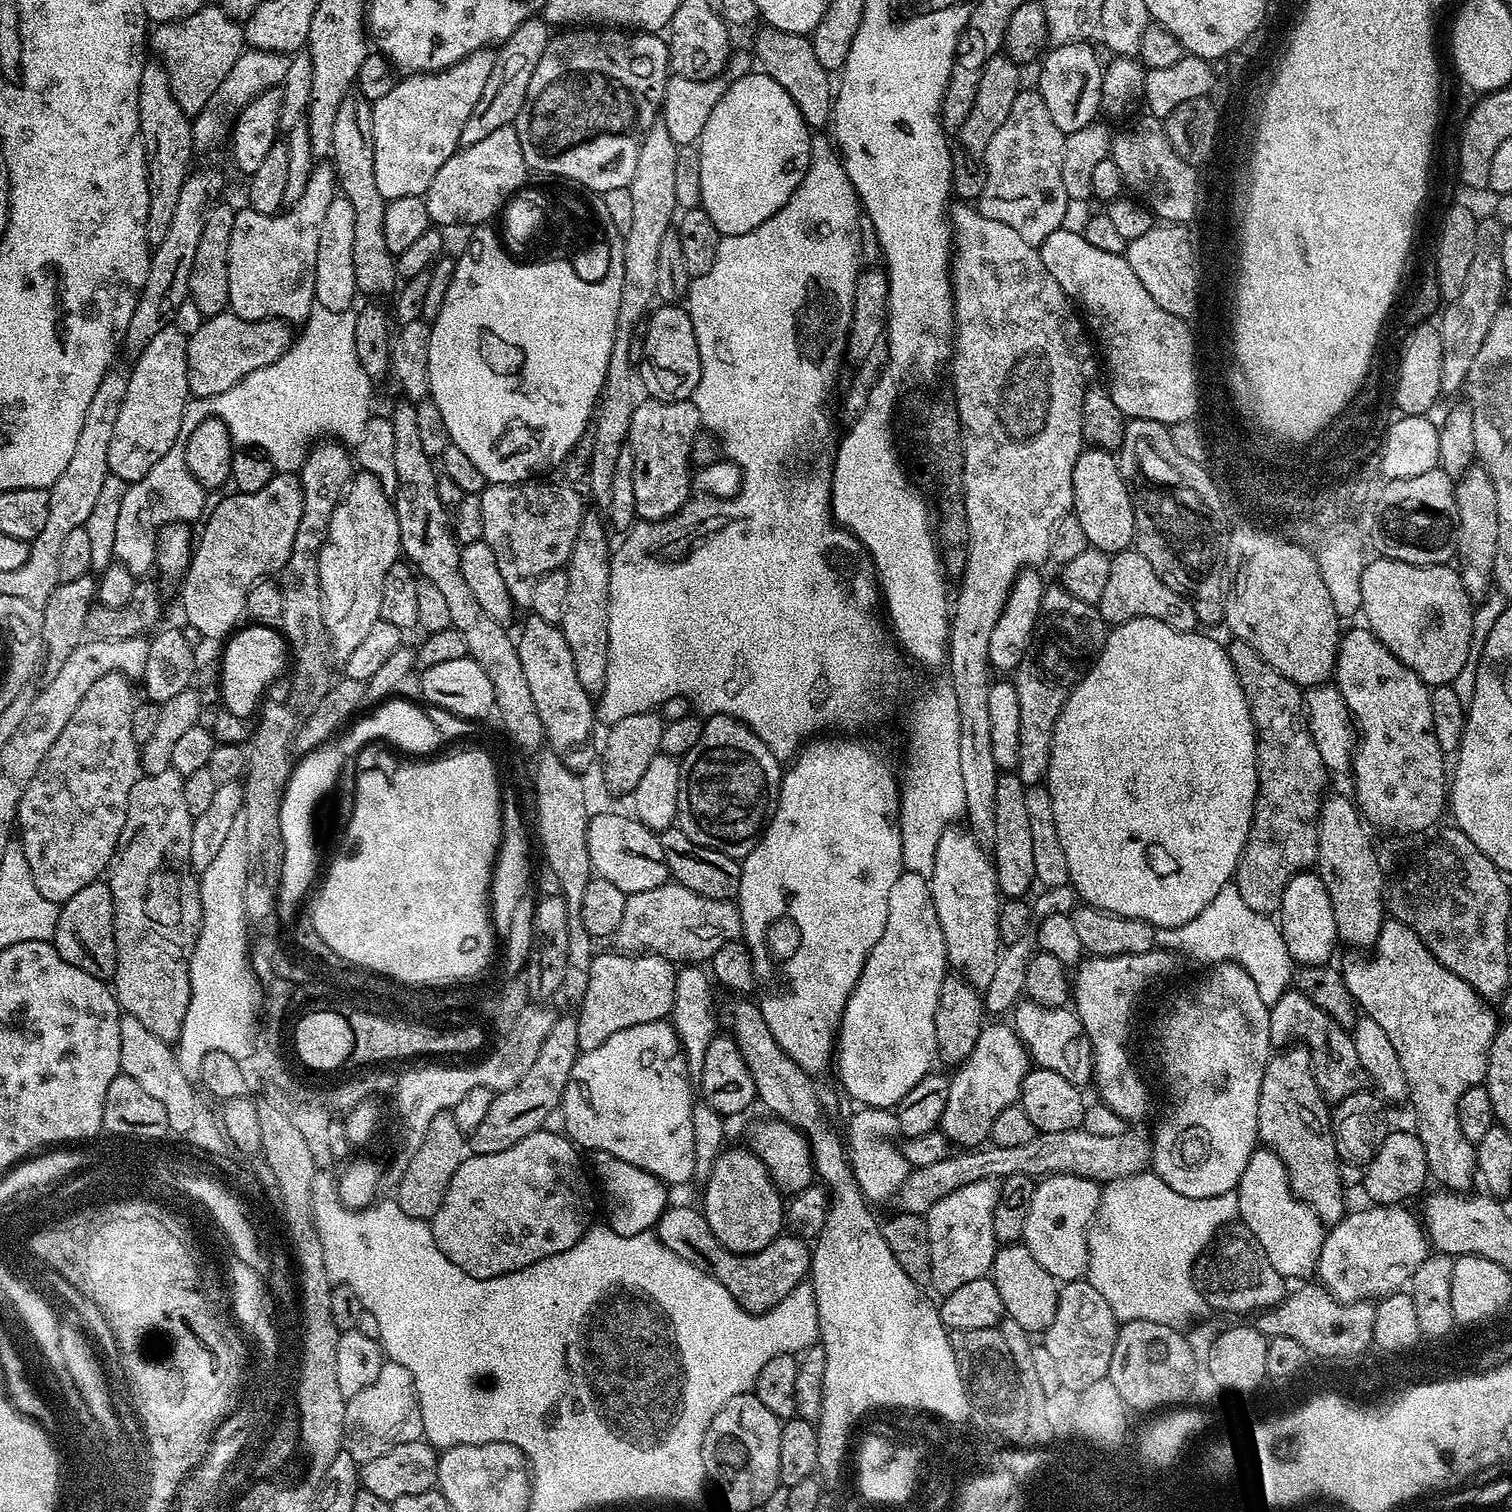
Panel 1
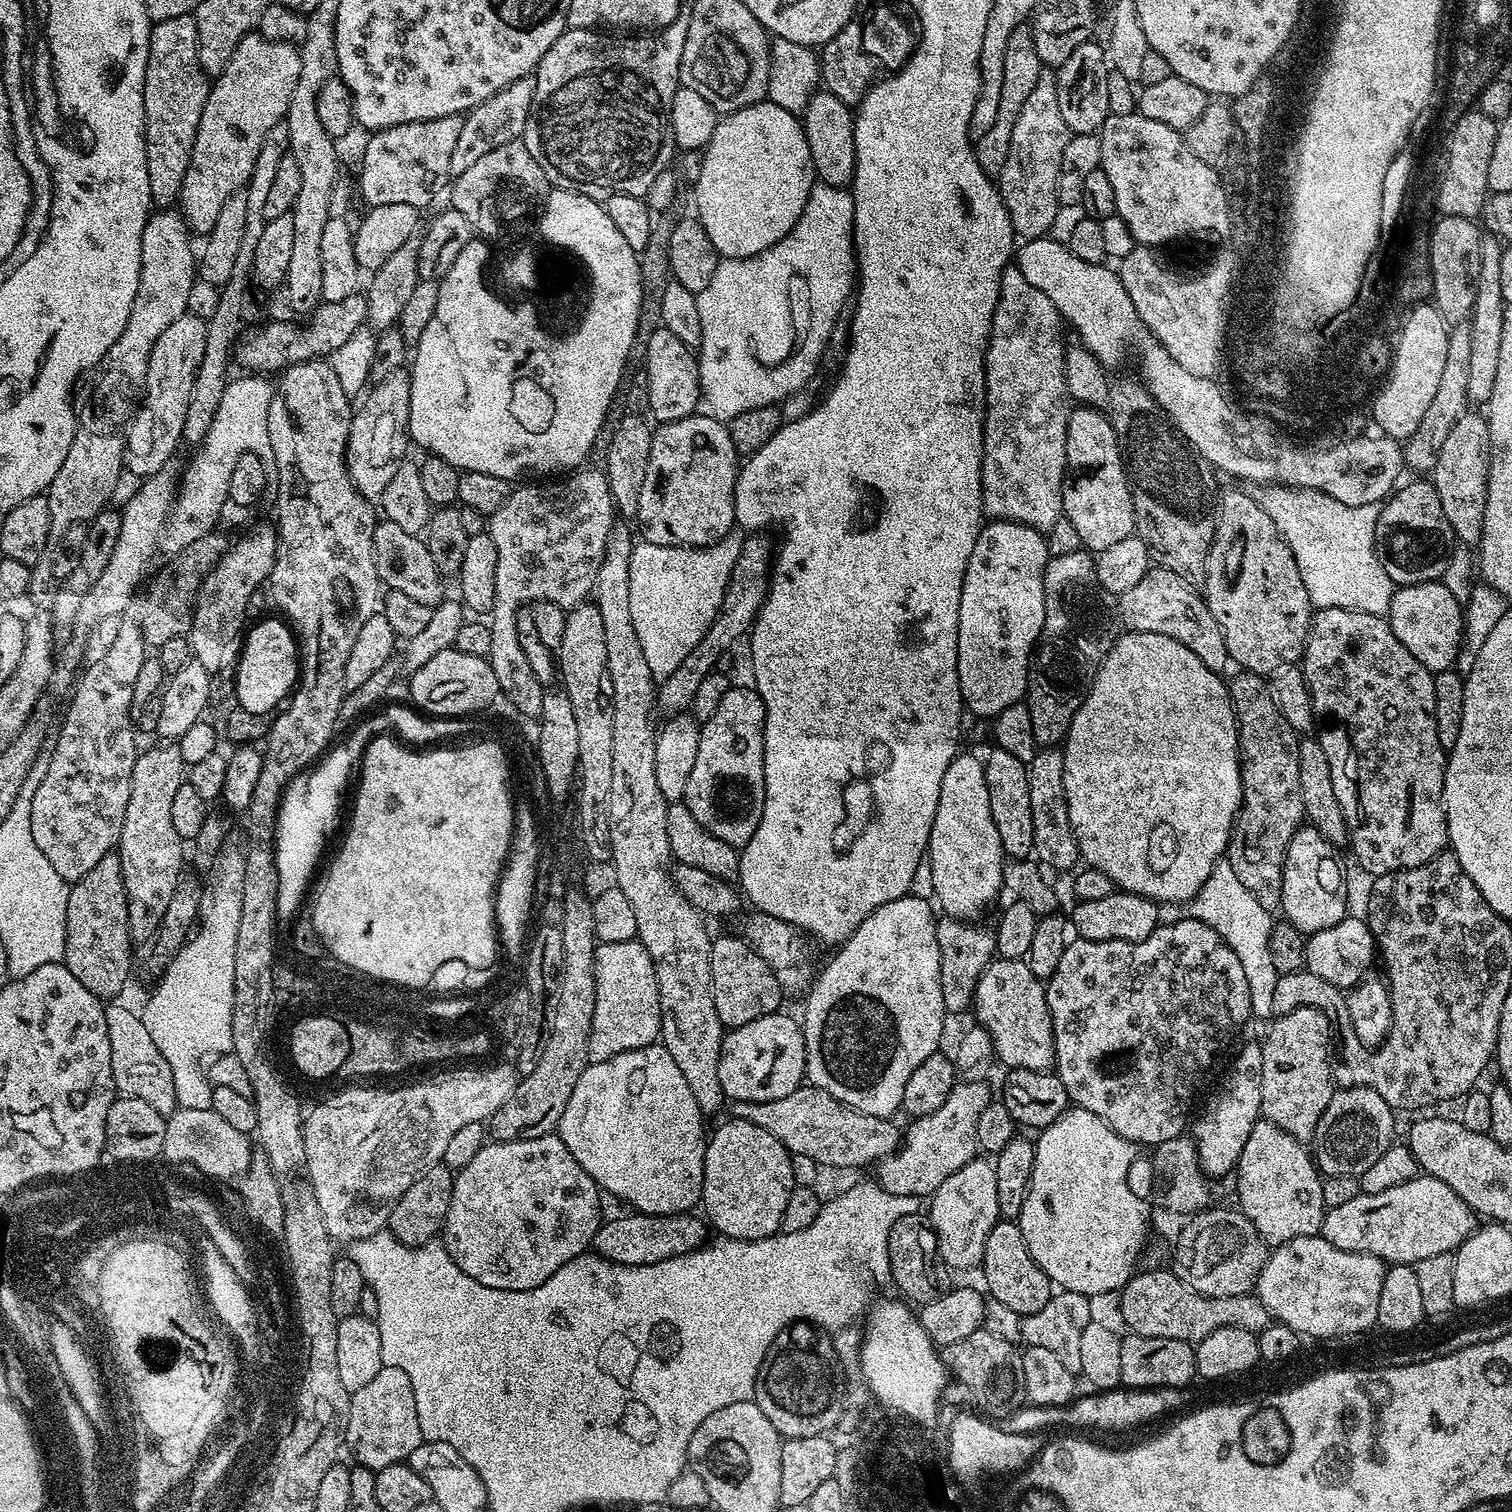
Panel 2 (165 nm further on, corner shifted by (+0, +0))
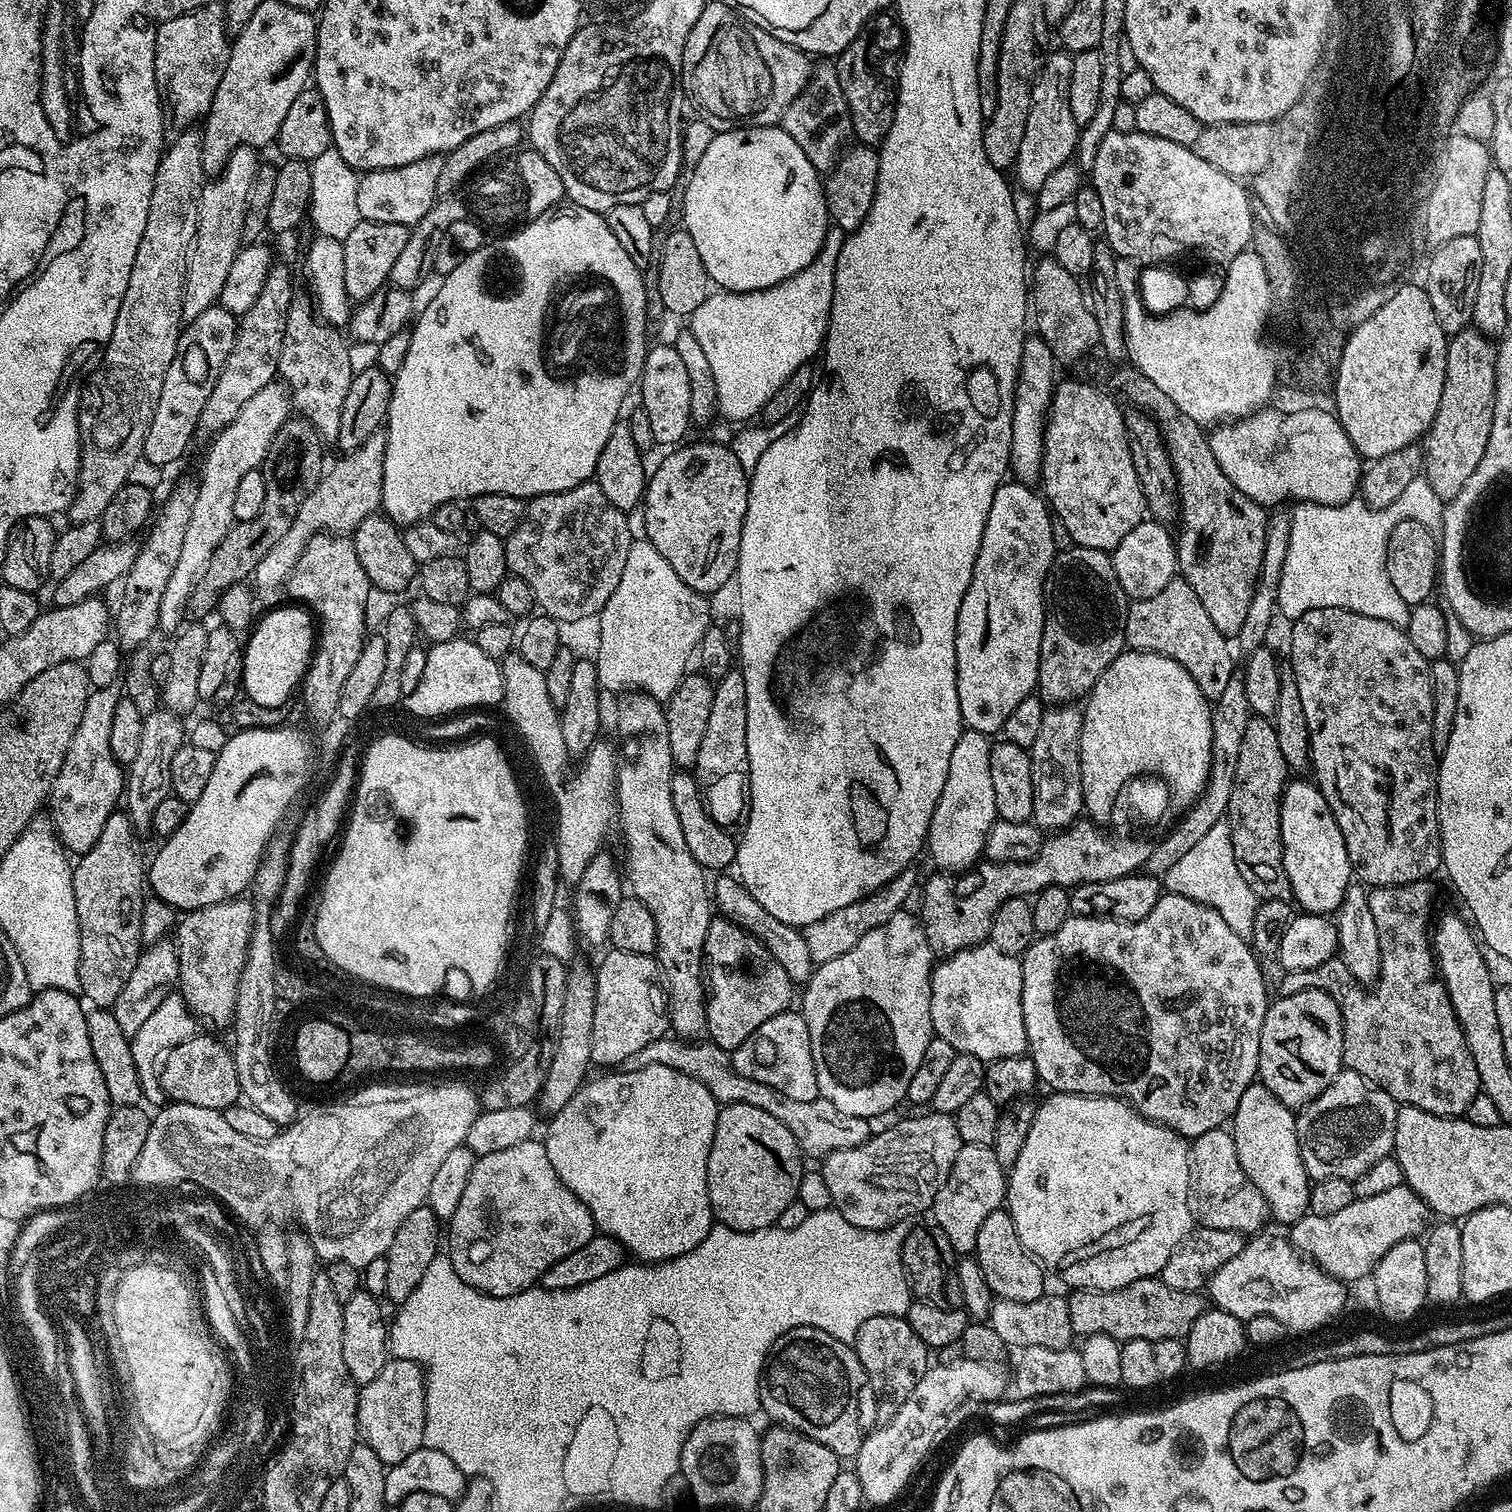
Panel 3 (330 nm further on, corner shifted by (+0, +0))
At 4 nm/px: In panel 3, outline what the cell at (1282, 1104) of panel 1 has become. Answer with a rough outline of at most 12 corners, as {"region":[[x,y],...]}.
{"region":[[1317,988],[1269,1003],[1259,1083],[1288,1108],[1344,1068],[1340,1007]]}

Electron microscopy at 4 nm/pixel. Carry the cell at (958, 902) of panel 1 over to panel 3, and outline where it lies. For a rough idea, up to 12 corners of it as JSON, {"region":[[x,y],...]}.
{"region":[[961,731],[928,827],[940,870],[984,856],[993,741]]}

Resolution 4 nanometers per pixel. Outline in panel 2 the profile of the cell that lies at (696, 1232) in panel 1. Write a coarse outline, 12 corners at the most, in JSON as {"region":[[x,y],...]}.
{"region":[[692,1212],[605,1219],[595,1251],[618,1264],[674,1258],[709,1239]]}

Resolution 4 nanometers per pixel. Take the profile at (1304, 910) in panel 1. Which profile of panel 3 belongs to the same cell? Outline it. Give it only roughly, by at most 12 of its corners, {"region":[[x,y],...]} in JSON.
{"region":[[1322,790],[1280,799],[1286,878],[1304,912],[1340,907],[1352,863]]}

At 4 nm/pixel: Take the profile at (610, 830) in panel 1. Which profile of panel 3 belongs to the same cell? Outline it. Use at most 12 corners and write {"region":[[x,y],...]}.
{"region":[[717,875],[715,911],[761,940],[803,986],[814,965],[803,931],[758,906],[739,879]]}

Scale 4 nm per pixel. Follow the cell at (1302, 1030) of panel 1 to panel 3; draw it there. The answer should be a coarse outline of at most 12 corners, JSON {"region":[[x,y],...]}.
{"region":[[1431,879],[1369,891],[1382,970],[1333,958],[1344,1068],[1397,1105],[1463,1117],[1481,1092],[1432,954]]}

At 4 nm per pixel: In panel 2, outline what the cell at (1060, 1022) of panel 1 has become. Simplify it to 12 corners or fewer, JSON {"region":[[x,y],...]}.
{"region":[[993,959],[974,1013],[1005,1069],[1055,1065],[1045,981]]}

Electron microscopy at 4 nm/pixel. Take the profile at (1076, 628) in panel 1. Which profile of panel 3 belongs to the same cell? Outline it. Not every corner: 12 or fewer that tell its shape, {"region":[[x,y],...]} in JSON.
{"region":[[1057,552],[1044,580],[1038,692],[1087,697],[1125,651],[1112,557]]}

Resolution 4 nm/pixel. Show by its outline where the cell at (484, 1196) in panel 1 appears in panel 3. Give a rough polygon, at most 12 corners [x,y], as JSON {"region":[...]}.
{"region":[[529,1138],[477,1159],[446,1254],[487,1296],[597,1232]]}

